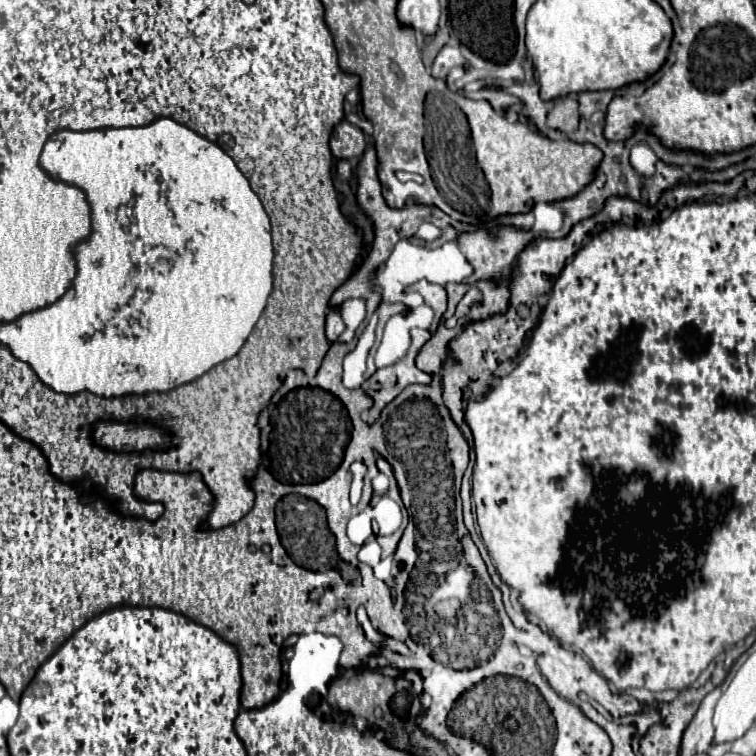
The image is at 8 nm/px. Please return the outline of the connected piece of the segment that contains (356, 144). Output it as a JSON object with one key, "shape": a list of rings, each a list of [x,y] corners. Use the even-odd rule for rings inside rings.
{"shape":[[[341,121],[333,129],[329,147],[335,159],[359,159],[367,145],[365,145],[365,135],[357,125]]]}

